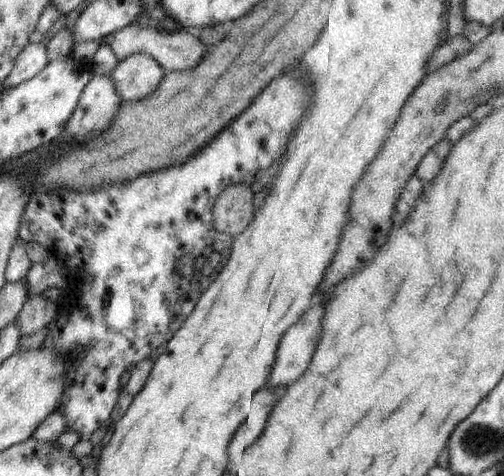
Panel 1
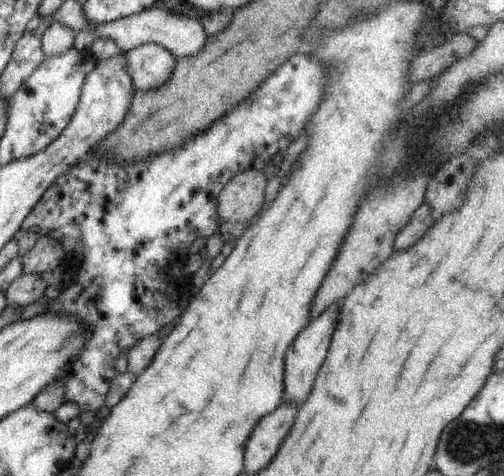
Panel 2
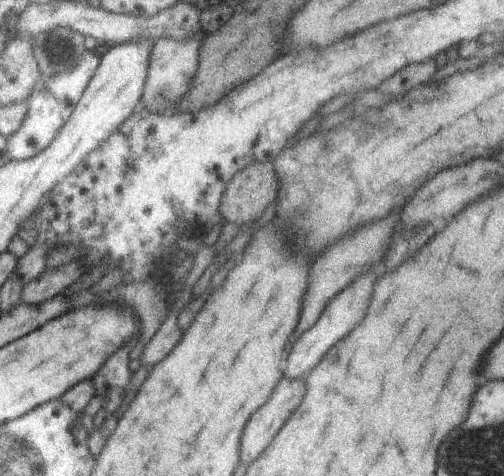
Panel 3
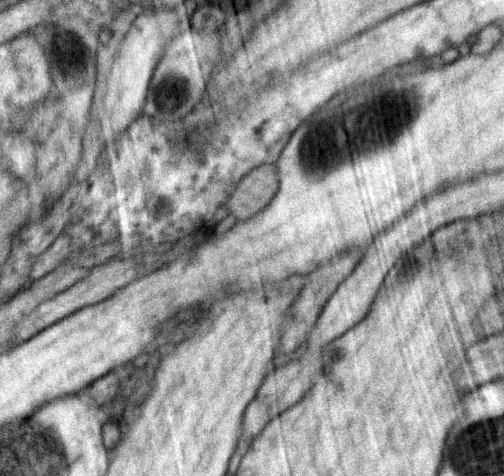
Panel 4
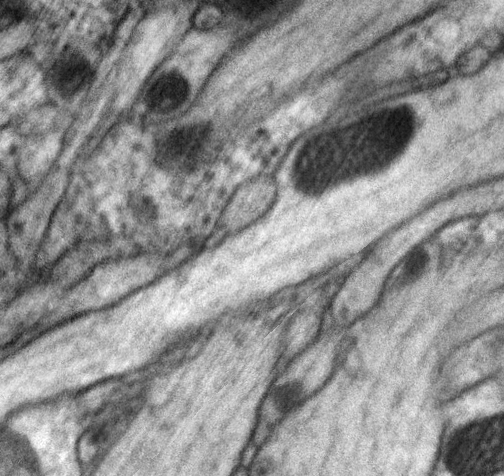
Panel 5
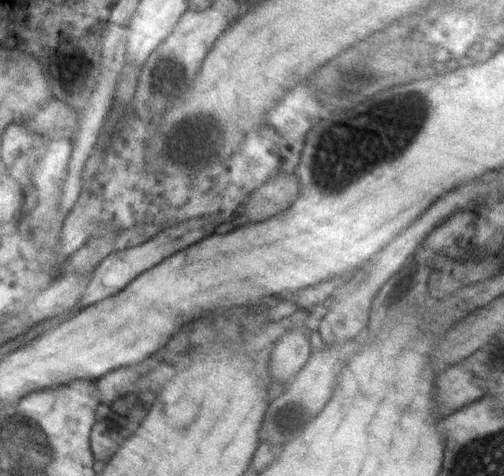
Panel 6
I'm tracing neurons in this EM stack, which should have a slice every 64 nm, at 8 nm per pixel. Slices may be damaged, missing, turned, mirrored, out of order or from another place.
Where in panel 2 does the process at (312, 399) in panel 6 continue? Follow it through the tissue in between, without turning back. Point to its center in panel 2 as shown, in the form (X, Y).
(268, 433)

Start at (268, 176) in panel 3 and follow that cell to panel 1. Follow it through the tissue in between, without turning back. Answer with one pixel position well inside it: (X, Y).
(233, 211)

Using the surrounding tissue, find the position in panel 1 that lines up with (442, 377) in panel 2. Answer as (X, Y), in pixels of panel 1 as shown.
(454, 371)

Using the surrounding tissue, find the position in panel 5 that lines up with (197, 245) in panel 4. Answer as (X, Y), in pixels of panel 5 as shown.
(185, 262)

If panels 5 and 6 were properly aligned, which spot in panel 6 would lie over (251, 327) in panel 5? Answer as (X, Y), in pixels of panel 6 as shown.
(254, 322)

